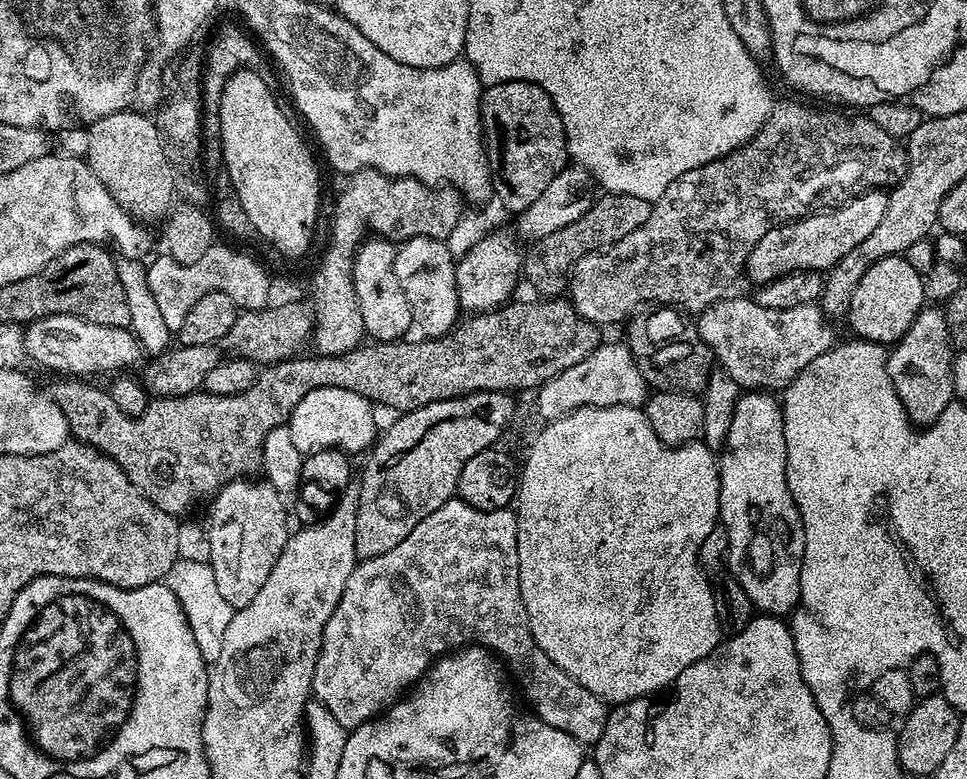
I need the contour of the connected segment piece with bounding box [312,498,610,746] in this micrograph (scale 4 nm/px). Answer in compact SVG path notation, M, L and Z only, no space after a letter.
M459 498L447 500L442 506L438 506L438 510L434 510L434 514L430 514L430 518L422 518L422 522L418 522L418 526L414 526L414 530L410 530L410 534L406 534L406 538L402 538L402 542L398 542L398 546L394 546L394 550L386 550L386 554L371 556L369 560L360 560L357 563L355 570L350 574L350 578L342 590L342 598L338 602L338 606L334 606L334 614L330 614L330 622L326 622L324 627L322 646L314 666L312 696L320 700L322 706L327 710L330 710L330 713L344 729L357 728L359 724L374 720L385 710L391 708L441 656L461 646L479 646L495 652L510 669L514 680L514 675L516 675L517 681L515 680L515 683L518 688L518 683L520 683L521 689L519 688L519 691L522 696L522 691L524 691L525 696L525 698L523 696L523 699L527 701L531 711L535 712L542 722L546 722L558 730L566 730L566 734L570 734L578 743L585 746L595 746L598 738L602 738L602 730L606 730L606 718L610 711L609 705L598 699L594 694L590 694L590 690L586 690L586 686L574 682L574 678L570 678L570 674L566 674L566 670L558 667L540 649L538 642L534 642L534 634L530 630L530 622L526 618L526 610L524 609L520 583L518 582L518 538L516 537L515 511L503 508L493 512L483 512L466 502L462 502Z

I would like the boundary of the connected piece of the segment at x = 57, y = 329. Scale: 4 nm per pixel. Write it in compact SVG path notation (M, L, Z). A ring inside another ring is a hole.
M48 315L32 321L24 330L27 357L62 376L96 378L99 372L124 370L142 356L135 334L128 328L98 326L76 315ZM115 368L120 368L116 369Z

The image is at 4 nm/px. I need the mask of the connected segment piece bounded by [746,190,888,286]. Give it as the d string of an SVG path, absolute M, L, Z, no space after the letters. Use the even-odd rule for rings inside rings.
M864 190L853 200L845 202L841 208L832 208L829 212L813 211L807 216L772 228L754 246L748 256L746 276L753 280L753 285L769 284L788 272L818 272L833 268L858 242L864 241L882 222L882 214L886 214L888 192L884 190Z

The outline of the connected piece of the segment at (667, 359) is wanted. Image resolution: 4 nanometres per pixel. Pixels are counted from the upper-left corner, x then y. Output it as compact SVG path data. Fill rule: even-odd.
M656 306L651 311L653 312L645 320L631 321L632 329L626 337L626 343L634 354L638 370L642 370L644 381L661 392L703 394L714 371L714 353L706 346L706 342L702 342L699 327L694 323L693 317L671 306Z

